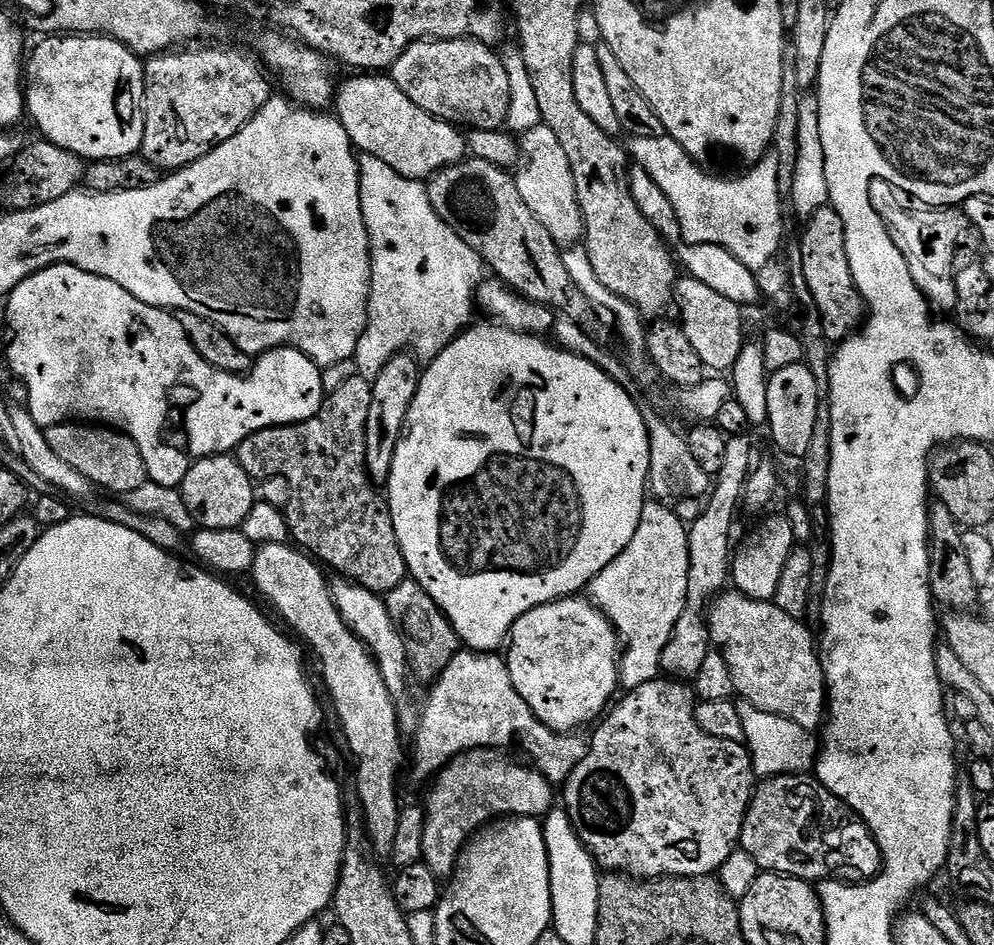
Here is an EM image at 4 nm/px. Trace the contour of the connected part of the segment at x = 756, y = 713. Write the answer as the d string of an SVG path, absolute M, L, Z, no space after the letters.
M741 703L739 705L744 731L744 744L752 755L752 768L757 777L799 776L808 774L816 767L818 759L818 740L798 722L790 722L790 718L782 718L778 714L766 714L766 710L758 710L758 706Z

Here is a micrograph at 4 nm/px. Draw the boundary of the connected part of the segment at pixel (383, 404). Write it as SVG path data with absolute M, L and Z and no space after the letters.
M401 354L392 358L382 370L382 374L378 374L378 378L372 381L370 418L366 418L365 466L373 481L387 481L394 466L394 454L398 450L398 442L404 436L404 423L408 420L410 406L418 394L421 375L421 361L417 360L415 355Z

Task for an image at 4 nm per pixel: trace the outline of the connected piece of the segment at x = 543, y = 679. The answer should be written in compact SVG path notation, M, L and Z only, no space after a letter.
M580 594L567 596L565 600L551 600L549 604L522 614L522 618L514 622L506 644L506 659L514 690L522 694L526 706L534 710L542 723L561 734L575 733L583 724L595 725L605 715L606 709L617 695L616 688L621 687L621 655L622 641L617 636L614 625L591 599Z

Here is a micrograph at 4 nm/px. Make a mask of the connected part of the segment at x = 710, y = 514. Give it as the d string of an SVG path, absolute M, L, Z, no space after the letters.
M744 433L729 437L726 446L725 464L715 477L709 493L708 506L689 525L687 550L690 553L690 574L687 576L687 602L682 618L675 623L670 642L662 652L661 673L669 679L693 681L706 658L712 651L711 636L707 624L707 610L712 601L725 589L731 575L732 528L736 510L740 508L745 482L751 472L750 450L754 446L751 435Z

